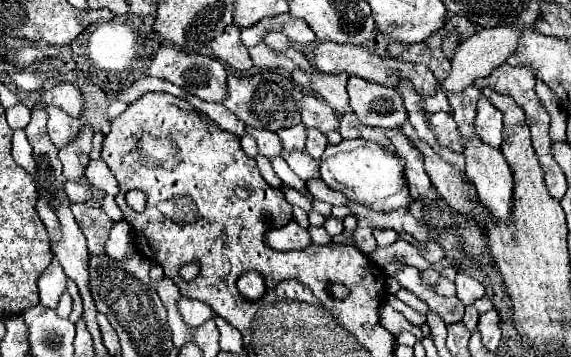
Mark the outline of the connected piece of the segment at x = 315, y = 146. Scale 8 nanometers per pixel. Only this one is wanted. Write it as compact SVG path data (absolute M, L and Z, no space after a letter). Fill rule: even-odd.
M308 129L308 139L306 139L306 153L312 157L312 159L320 159L324 149L326 149L326 135L320 133L318 129Z

